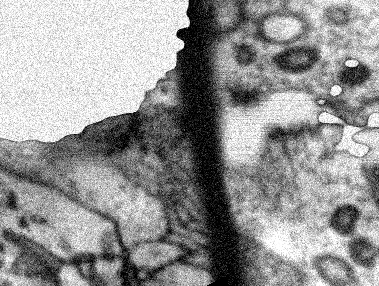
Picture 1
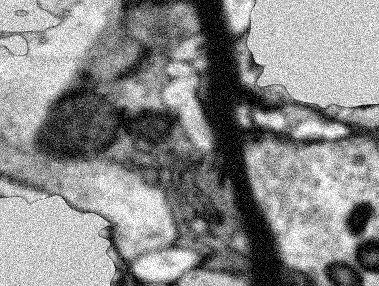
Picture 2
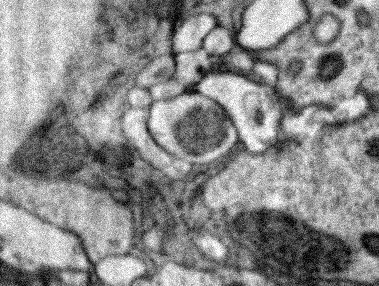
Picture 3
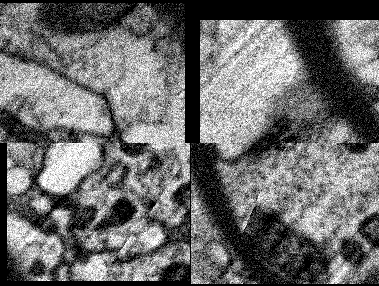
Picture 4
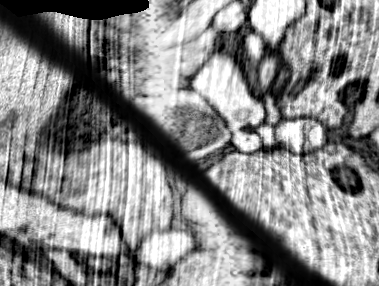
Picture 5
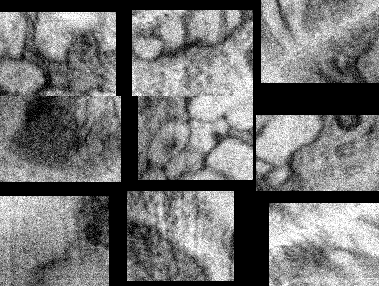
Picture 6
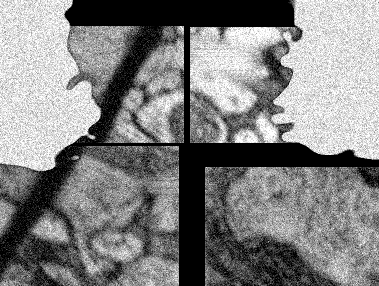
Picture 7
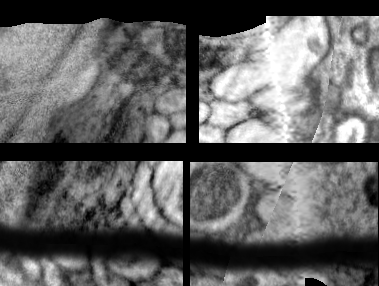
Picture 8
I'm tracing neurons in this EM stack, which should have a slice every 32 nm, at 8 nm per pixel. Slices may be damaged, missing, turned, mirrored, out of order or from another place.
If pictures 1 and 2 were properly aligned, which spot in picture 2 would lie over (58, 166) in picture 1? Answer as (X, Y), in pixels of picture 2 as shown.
(50, 170)

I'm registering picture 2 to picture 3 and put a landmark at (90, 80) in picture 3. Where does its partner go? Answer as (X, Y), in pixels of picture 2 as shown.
(120, 56)

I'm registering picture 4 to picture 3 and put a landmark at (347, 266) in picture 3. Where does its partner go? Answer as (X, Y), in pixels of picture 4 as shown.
(322, 276)

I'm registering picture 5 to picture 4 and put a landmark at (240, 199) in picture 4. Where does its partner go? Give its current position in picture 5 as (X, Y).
(255, 183)

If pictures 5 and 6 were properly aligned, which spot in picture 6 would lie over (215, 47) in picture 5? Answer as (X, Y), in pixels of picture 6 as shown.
(225, 136)

